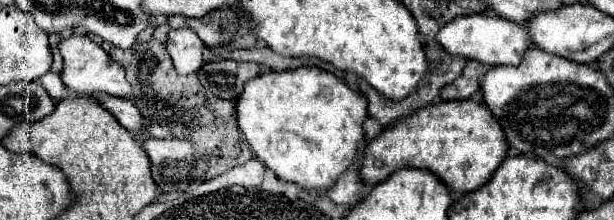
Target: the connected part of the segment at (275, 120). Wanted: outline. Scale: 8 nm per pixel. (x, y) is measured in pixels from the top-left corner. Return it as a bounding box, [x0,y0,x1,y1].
[235,67,367,189]

